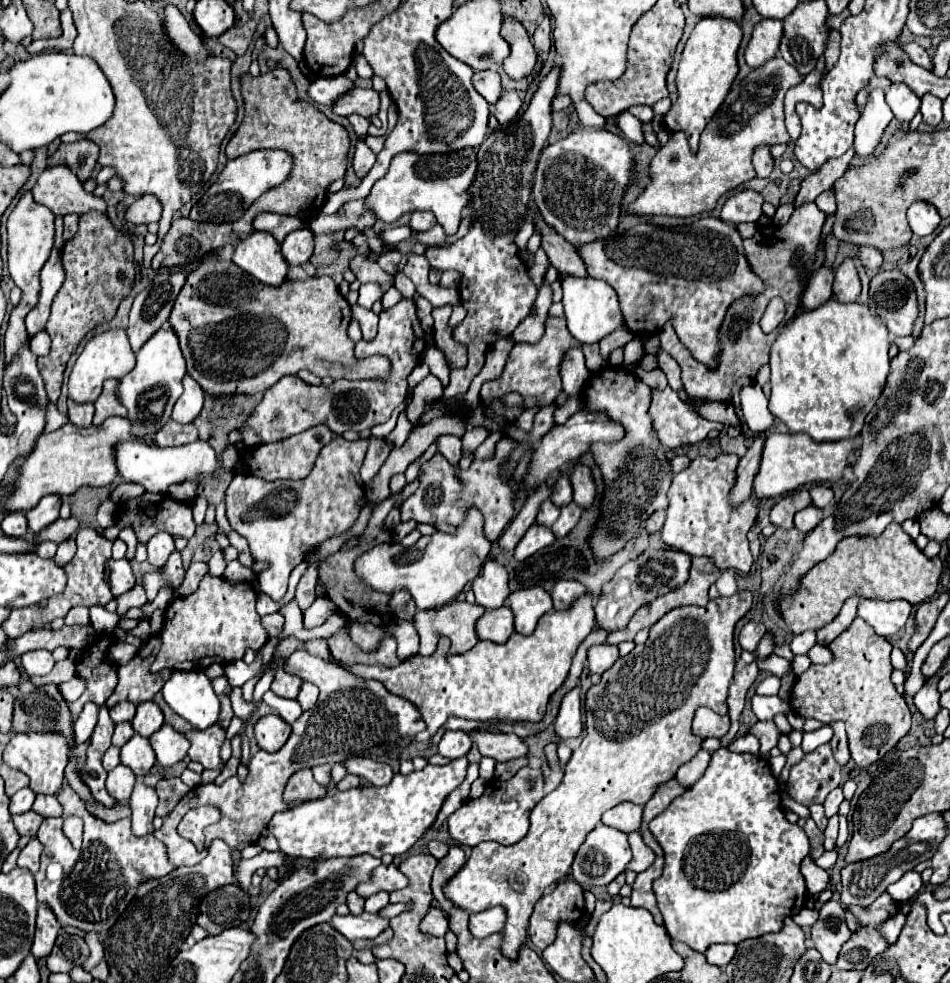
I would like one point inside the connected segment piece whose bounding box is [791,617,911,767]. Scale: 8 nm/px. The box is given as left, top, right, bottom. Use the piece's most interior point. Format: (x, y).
(857, 688)

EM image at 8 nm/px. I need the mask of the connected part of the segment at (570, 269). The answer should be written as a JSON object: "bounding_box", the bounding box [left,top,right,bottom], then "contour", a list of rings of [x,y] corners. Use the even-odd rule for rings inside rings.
{"bounding_box":[535,217,587,277],"contour":[[[541,217],[535,219],[535,227],[543,233],[543,249],[549,257],[549,263],[557,267],[563,275],[575,275],[575,277],[587,277],[587,267],[585,261],[581,259],[579,251],[575,245],[559,237],[551,227],[545,225]]]}

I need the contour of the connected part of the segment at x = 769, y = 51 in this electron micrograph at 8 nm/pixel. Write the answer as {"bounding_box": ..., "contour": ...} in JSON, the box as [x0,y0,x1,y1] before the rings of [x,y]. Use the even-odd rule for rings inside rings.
{"bounding_box":[745,19,783,69],"contour":[[[763,19],[755,25],[753,37],[745,49],[745,61],[751,69],[765,65],[777,55],[779,43],[783,39],[783,23],[777,19]]]}

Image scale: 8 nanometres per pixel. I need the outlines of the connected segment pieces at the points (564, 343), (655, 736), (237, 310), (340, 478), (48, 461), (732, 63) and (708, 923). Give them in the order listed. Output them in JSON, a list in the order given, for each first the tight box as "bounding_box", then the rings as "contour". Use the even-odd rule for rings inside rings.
[{"bounding_box":[481,317,605,407],"contour":[[[549,317],[547,325],[545,325],[545,335],[537,345],[527,345],[527,343],[515,343],[515,347],[511,349],[511,355],[507,359],[507,365],[501,373],[499,379],[495,381],[485,381],[481,387],[481,399],[483,401],[491,401],[495,397],[503,397],[505,393],[517,391],[523,395],[525,399],[525,407],[533,407],[533,405],[549,405],[557,399],[559,391],[561,391],[561,377],[559,377],[559,363],[563,359],[563,353],[571,347],[581,347],[585,353],[585,361],[587,361],[587,369],[595,371],[601,369],[605,365],[605,361],[599,355],[599,345],[583,345],[579,341],[575,341],[575,337],[571,337],[567,323],[563,321],[563,317]]]},{"bounding_box":[443,591,753,959],"contour":[[[741,591],[733,597],[711,599],[705,607],[677,607],[661,617],[649,631],[649,639],[643,649],[639,645],[627,655],[621,657],[607,673],[603,673],[601,683],[587,691],[585,701],[585,737],[581,745],[573,751],[571,759],[565,765],[565,777],[561,785],[545,795],[535,809],[531,811],[531,829],[529,835],[511,847],[503,847],[495,841],[485,841],[483,845],[473,847],[467,863],[443,885],[443,893],[459,909],[487,909],[503,905],[507,909],[509,929],[505,929],[503,955],[515,959],[519,945],[525,943],[527,925],[535,903],[541,899],[549,885],[561,881],[573,863],[573,857],[585,837],[597,827],[601,815],[615,807],[621,801],[633,801],[645,805],[657,787],[671,781],[677,769],[691,761],[701,749],[701,737],[691,733],[691,721],[697,707],[707,705],[715,713],[727,713],[727,689],[735,671],[735,647],[733,633],[737,621],[747,615],[753,603],[751,591]],[[605,733],[617,733],[615,739]]]},{"bounding_box":[169,253,391,395],"contour":[[[211,253],[187,277],[187,283],[175,299],[169,323],[175,329],[187,359],[187,373],[203,387],[203,391],[213,395],[263,393],[281,377],[295,375],[301,369],[307,369],[317,377],[355,381],[387,379],[391,375],[391,361],[387,357],[355,357],[355,343],[347,335],[351,307],[331,277],[313,277],[307,281],[287,279],[281,287],[269,287],[239,269],[233,261],[225,261],[217,253]]]},{"bounding_box":[225,435,369,601],"contour":[[[335,435],[333,441],[323,447],[323,451],[319,453],[319,457],[315,461],[313,471],[303,481],[271,481],[269,483],[269,481],[263,481],[261,477],[247,475],[247,473],[239,473],[233,477],[233,481],[227,489],[227,495],[225,495],[227,519],[229,519],[231,527],[249,541],[253,559],[269,563],[269,567],[259,573],[261,583],[259,583],[259,575],[257,575],[257,585],[261,585],[261,593],[269,595],[273,601],[281,601],[287,593],[289,575],[291,575],[293,567],[303,561],[305,553],[309,553],[313,547],[321,545],[325,539],[345,533],[357,521],[359,511],[361,511],[359,501],[363,499],[363,483],[359,477],[359,469],[365,459],[367,447],[369,447],[369,439],[345,441],[343,437]]]},{"bounding_box":[5,417,155,511],"contour":[[[109,417],[101,425],[93,425],[87,429],[79,429],[77,425],[63,425],[57,431],[43,433],[33,449],[33,453],[23,463],[23,469],[17,479],[17,491],[7,497],[5,511],[27,511],[35,507],[45,495],[71,495],[81,485],[89,487],[105,487],[119,477],[119,469],[115,463],[115,447],[121,441],[155,445],[153,435],[137,437],[131,433],[131,421],[127,417]]]},{"bounding_box":[663,17,743,151],"contour":[[[705,17],[695,25],[691,37],[685,43],[681,63],[677,69],[679,99],[677,103],[673,103],[669,113],[663,115],[663,125],[669,131],[685,131],[693,151],[697,151],[701,131],[705,129],[713,113],[719,109],[719,105],[725,101],[739,73],[737,51],[739,51],[741,39],[743,39],[743,33],[739,23],[725,17]]]},{"bounding_box":[649,747,811,953],"contour":[[[721,747],[711,755],[707,773],[649,823],[665,851],[665,869],[655,881],[655,895],[673,941],[683,941],[701,953],[713,943],[737,945],[745,939],[779,931],[785,917],[799,913],[805,905],[807,887],[799,865],[811,851],[809,837],[799,825],[791,825],[785,819],[779,785],[769,771],[767,759],[753,753],[731,753]]]}]

